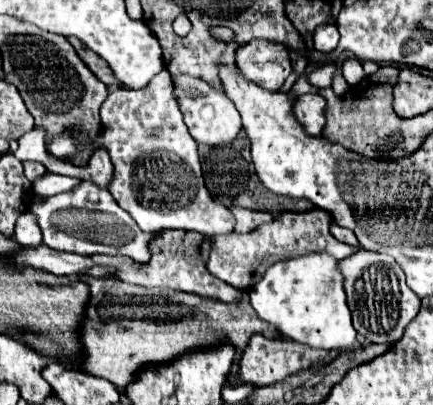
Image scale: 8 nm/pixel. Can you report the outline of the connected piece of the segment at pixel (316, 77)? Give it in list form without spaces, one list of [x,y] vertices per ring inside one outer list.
[[[333,63],[323,65],[321,69],[313,71],[313,73],[307,77],[307,81],[319,89],[329,87],[331,85],[331,77],[333,77],[333,73],[335,73],[335,69],[337,69],[337,67],[335,67]]]

